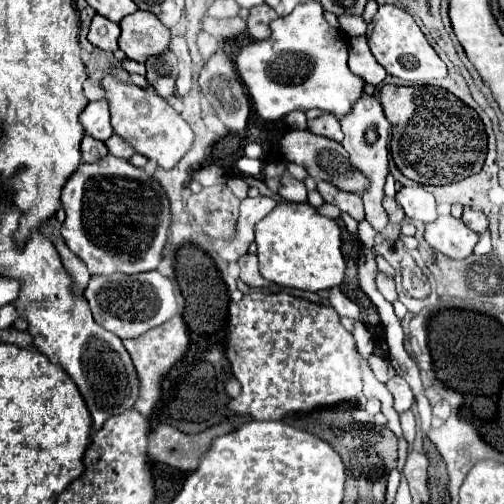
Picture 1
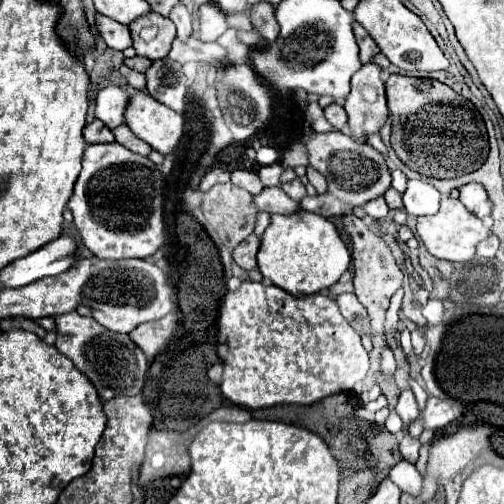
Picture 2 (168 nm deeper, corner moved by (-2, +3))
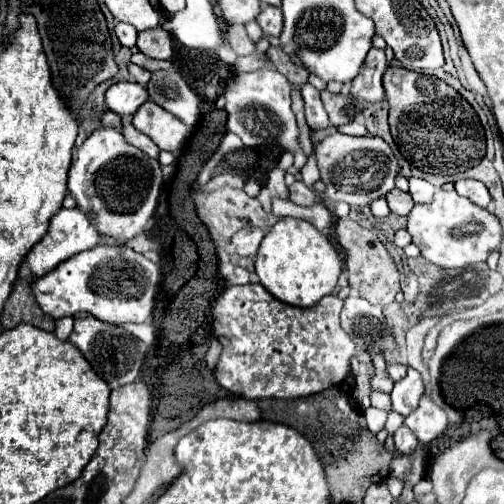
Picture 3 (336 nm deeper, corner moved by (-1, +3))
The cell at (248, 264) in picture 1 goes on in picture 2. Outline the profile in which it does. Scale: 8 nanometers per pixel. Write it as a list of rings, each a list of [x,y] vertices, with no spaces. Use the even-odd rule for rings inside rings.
[[[251,234],[249,238],[245,238],[243,242],[239,242],[233,250],[233,260],[245,268],[245,270],[253,270],[257,268],[257,252],[259,252],[259,236]]]

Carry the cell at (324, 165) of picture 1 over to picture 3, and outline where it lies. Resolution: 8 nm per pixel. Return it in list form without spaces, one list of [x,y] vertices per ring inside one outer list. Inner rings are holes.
[[[332,134],[316,146],[316,162],[326,184],[324,198],[330,202],[346,202],[350,206],[364,206],[380,196],[386,196],[394,188],[396,178],[396,156],[390,146],[378,136],[346,136]]]

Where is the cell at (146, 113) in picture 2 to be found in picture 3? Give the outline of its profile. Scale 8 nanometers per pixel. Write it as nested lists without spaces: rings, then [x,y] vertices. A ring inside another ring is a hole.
[[[152,100],[144,102],[140,110],[136,110],[136,114],[132,116],[132,124],[136,126],[136,130],[150,136],[160,150],[176,152],[188,138],[188,128],[184,126],[184,122],[180,122],[174,114]]]

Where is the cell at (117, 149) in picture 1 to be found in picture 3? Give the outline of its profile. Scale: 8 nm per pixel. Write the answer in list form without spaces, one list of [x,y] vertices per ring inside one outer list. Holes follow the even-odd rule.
[[[124,118],[122,120],[122,136],[126,138],[126,142],[128,144],[132,144],[132,146],[136,146],[136,148],[140,148],[142,152],[146,152],[150,158],[158,158],[158,152],[160,152],[160,148],[146,136],[146,134],[142,134],[142,132],[138,132],[134,126],[132,126],[132,122],[128,120],[128,118]]]

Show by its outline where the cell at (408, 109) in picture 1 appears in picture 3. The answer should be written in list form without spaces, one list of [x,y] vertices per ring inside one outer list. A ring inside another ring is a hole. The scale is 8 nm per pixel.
[[[388,66],[384,90],[390,102],[390,132],[400,154],[428,174],[460,174],[462,162],[482,162],[486,134],[474,108],[446,82],[406,68]]]

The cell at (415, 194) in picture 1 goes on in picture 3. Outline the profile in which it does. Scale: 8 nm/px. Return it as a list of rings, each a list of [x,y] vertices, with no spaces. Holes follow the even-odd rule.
[[[410,178],[410,196],[416,204],[430,204],[434,198],[434,186],[422,178]]]

